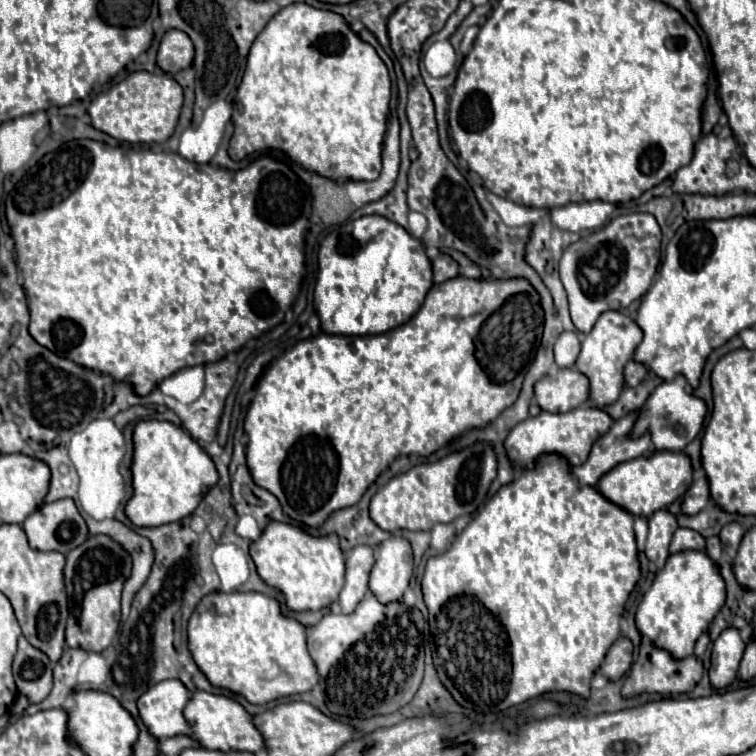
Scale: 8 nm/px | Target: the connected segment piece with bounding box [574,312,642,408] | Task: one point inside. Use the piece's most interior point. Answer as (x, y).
(610, 345)

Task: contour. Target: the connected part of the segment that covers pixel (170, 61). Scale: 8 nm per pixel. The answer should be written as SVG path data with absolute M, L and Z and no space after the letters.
M168 30L162 36L160 48L158 48L158 66L166 74L176 74L188 66L192 66L194 60L194 46L192 40L182 30Z

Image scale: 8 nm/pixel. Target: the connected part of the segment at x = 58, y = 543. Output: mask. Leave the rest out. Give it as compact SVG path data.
M56 500L42 504L22 524L28 542L36 550L70 552L88 538L86 522L74 500Z

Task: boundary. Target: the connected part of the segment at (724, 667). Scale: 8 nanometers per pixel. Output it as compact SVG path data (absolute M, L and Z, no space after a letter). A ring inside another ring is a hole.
M728 628L718 636L710 660L710 686L714 690L724 690L736 682L744 648L746 644L736 628Z

